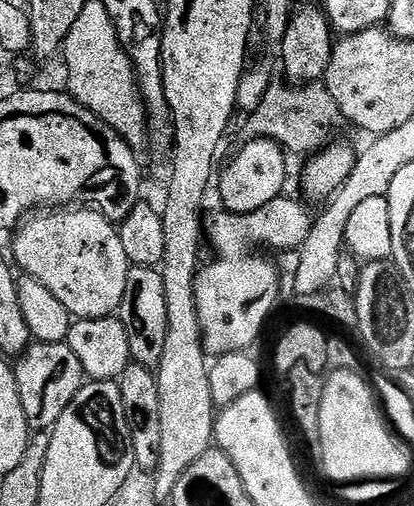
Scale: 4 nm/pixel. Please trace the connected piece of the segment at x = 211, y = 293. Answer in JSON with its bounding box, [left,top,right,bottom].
[195,197,313,356]

